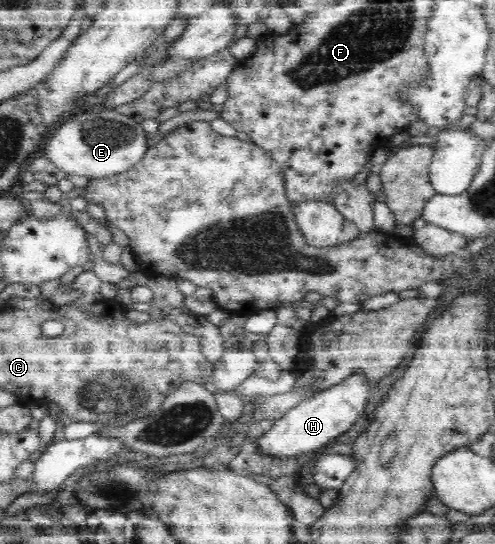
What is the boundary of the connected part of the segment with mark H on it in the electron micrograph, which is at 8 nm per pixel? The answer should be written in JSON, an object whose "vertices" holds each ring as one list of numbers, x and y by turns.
{"vertices":[[355,375,338,386,326,388,325,391,318,392,317,395,307,396,295,408,291,408,285,416,276,419,275,424,267,434,262,434,261,438,259,438,259,448,265,454,273,456,273,458,291,458,291,456,297,456,297,454,303,454,303,452,309,454,327,446,337,436,345,434,363,416,363,410,365,410,369,398,371,398,369,394,371,394,372,386,374,385,365,383,365,377]]}

